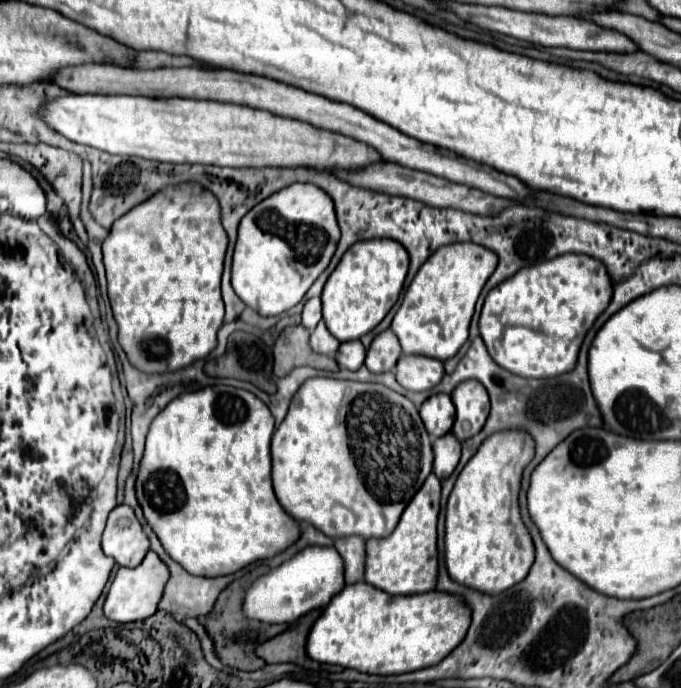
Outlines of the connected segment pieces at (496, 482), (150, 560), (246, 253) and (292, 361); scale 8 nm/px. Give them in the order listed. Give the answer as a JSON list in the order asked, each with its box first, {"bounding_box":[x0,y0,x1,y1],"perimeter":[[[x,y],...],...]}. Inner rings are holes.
[{"bounding_box":[444,432,534,596],"perimeter":[[[498,432],[460,472],[446,504],[444,534],[444,562],[454,582],[492,596],[526,578],[534,564],[534,544],[520,518],[518,490],[522,470],[532,456],[534,444],[522,432]]]},{"bounding_box":[104,552,168,622],"perimeter":[[[148,552],[142,564],[136,568],[120,568],[106,594],[104,616],[114,622],[136,622],[152,616],[158,606],[158,596],[162,596],[166,576],[168,576],[168,568],[154,552]]]},{"bounding_box":[232,184,340,316],"perimeter":[[[292,184],[276,192],[274,196],[256,204],[240,222],[238,242],[232,260],[232,288],[238,298],[260,316],[280,316],[294,308],[316,278],[328,268],[340,240],[340,228],[334,214],[334,204],[326,192],[314,184]]]},{"bounding_box":[274,326,338,376],"perimeter":[[[288,326],[274,344],[274,376],[286,376],[292,368],[312,366],[318,370],[338,370],[338,364],[330,356],[312,352],[308,344],[310,332],[304,326]]]}]

